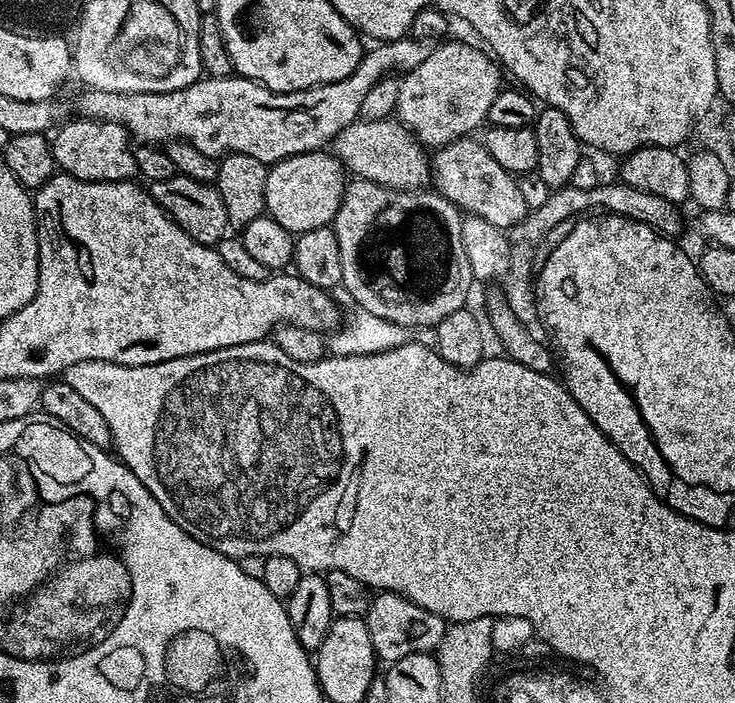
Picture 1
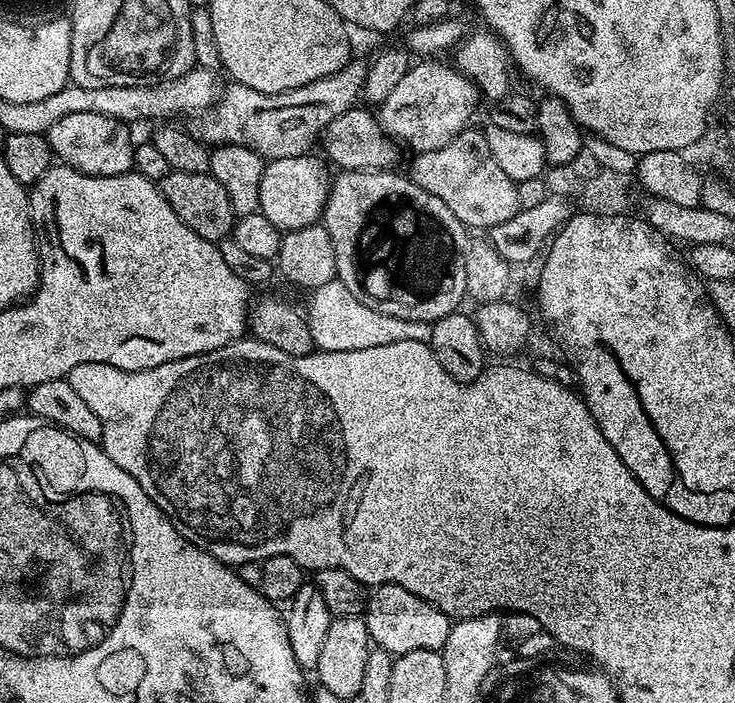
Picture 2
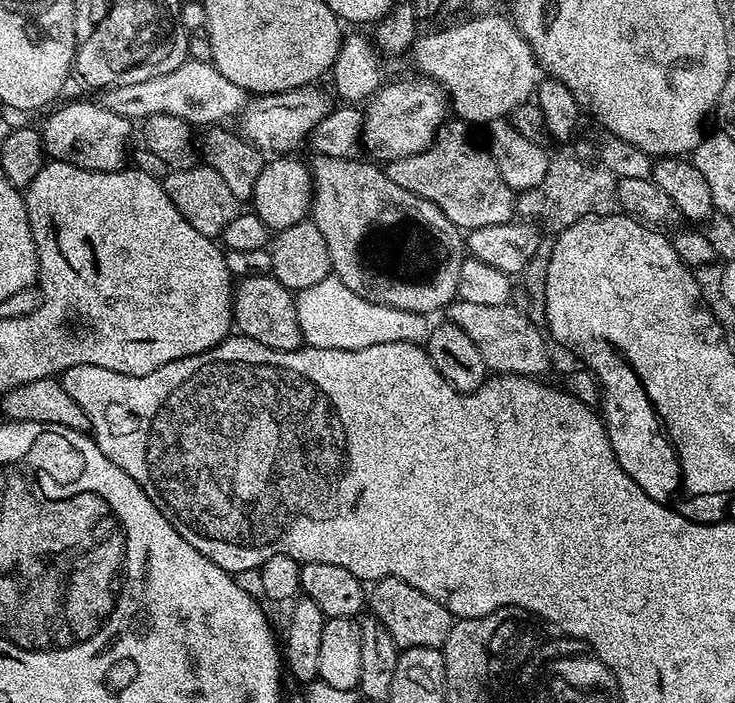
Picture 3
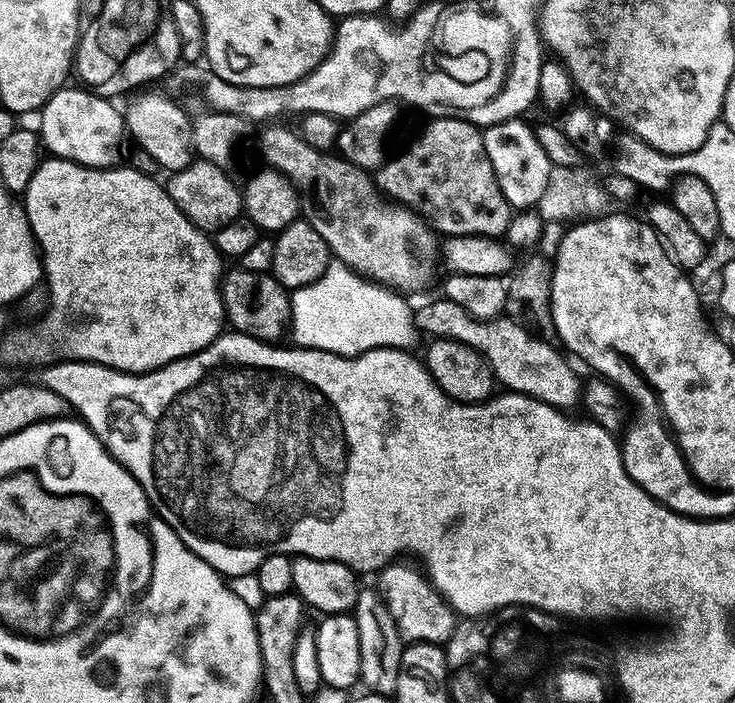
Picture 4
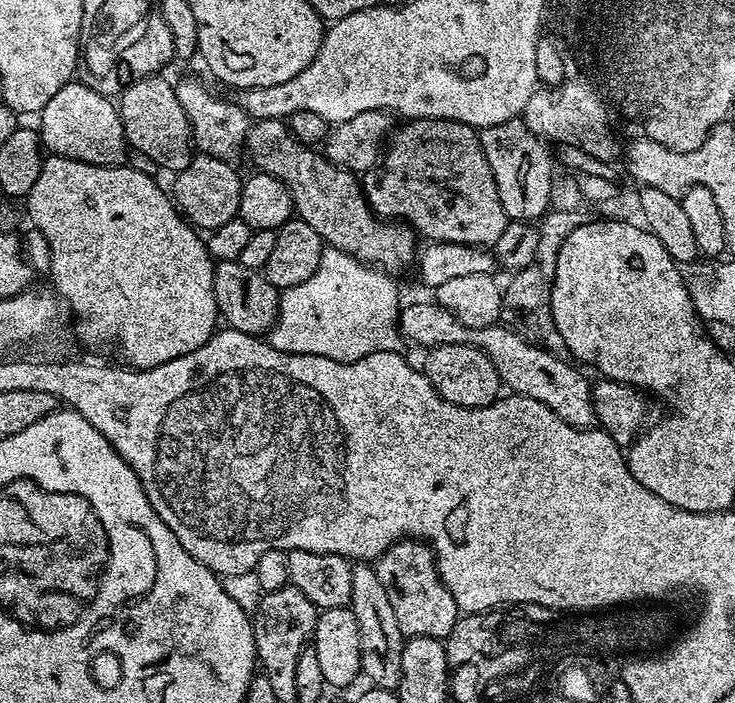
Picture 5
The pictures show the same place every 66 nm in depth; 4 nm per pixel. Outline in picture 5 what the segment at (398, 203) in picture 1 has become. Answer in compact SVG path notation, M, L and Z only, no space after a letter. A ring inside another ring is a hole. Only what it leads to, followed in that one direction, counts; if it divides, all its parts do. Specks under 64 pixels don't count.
M258 120L248 129L248 137L244 139L246 156L256 163L257 169L269 172L274 178L278 178L290 190L292 195L292 206L295 215L305 220L324 240L325 245L342 250L350 254L356 260L369 266L375 266L388 274L397 274L408 263L413 263L417 255L416 240L418 236L407 223L393 222L388 218L381 218L374 211L365 189L362 187L362 180L355 172L336 164L327 156L321 154L315 147L303 144L292 135L289 125L284 120Z

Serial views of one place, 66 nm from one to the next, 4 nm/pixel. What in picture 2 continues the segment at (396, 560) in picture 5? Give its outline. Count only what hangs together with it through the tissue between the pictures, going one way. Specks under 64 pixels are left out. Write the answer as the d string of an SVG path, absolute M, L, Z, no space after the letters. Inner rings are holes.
M397 584L375 585L369 591L363 618L369 641L394 658L410 654L410 650L440 652L446 646L446 638L450 638L453 626L453 621L445 612L438 610L438 606L418 598L418 594L410 594L410 590L402 590L402 586Z

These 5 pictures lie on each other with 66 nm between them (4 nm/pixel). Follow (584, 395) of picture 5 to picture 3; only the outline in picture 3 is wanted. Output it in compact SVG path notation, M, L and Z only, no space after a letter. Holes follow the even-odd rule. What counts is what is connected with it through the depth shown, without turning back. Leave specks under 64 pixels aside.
M455 299L446 309L447 323L458 326L458 330L464 331L469 336L470 342L478 346L478 354L482 354L482 362L486 362L489 373L497 375L523 375L531 377L542 376L548 368L548 352L542 336L543 331L539 325L530 322L515 305L511 303L502 306L478 306L474 302L466 302Z

